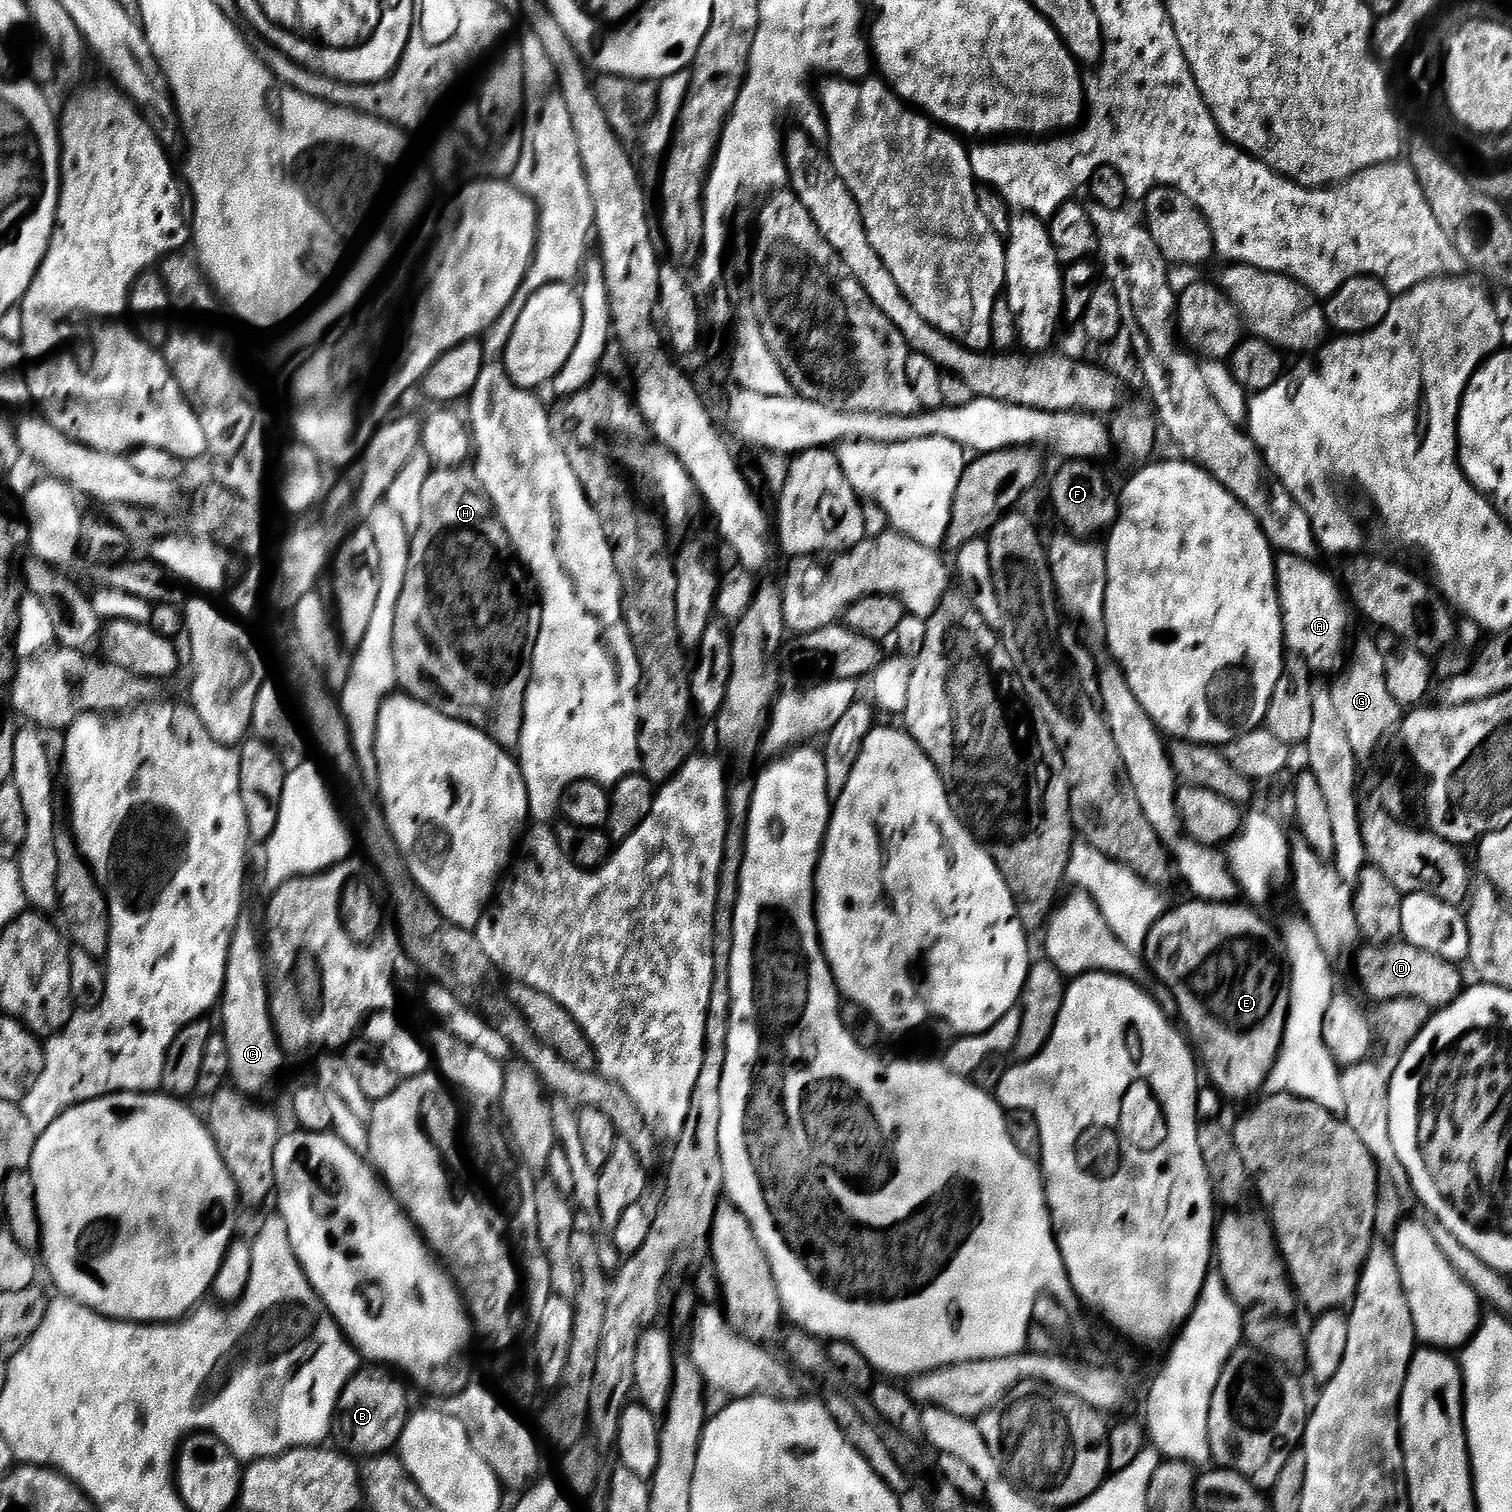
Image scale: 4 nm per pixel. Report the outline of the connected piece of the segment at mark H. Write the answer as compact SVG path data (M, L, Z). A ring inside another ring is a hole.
M437 467L427 478L426 486L422 492L428 492L428 504L436 504L436 532L440 532L440 540L436 540L436 560L432 560L432 568L420 568L420 560L416 560L416 568L408 568L405 586L402 588L402 598L398 602L397 614L394 619L394 652L400 652L400 668L408 668L408 672L416 672L416 664L424 668L424 680L432 683L438 691L444 695L443 707L451 715L461 719L465 724L472 724L480 729L501 748L516 750L520 747L520 735L524 726L524 703L526 702L526 690L532 680L532 659L534 658L534 646L538 642L538 634L542 626L543 603L538 595L538 588L530 579L517 551L508 537L508 531L497 516L492 507L492 499L486 494L486 490L480 485L480 479L475 471L466 470L467 467L455 468ZM412 644L424 644L416 656L412 656Z

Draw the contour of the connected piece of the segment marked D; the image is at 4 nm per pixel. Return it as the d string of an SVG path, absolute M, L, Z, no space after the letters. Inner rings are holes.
M1407 942L1389 943L1365 943L1365 948L1356 956L1356 976L1360 979L1360 984L1364 987L1364 992L1368 996L1373 996L1376 1002L1393 1000L1396 997L1406 996L1408 998L1418 998L1418 1002L1426 1002L1429 1010L1439 1010L1456 999L1465 987L1466 981L1460 977L1460 972L1455 963L1438 954L1430 954L1430 950L1422 950L1418 946Z

